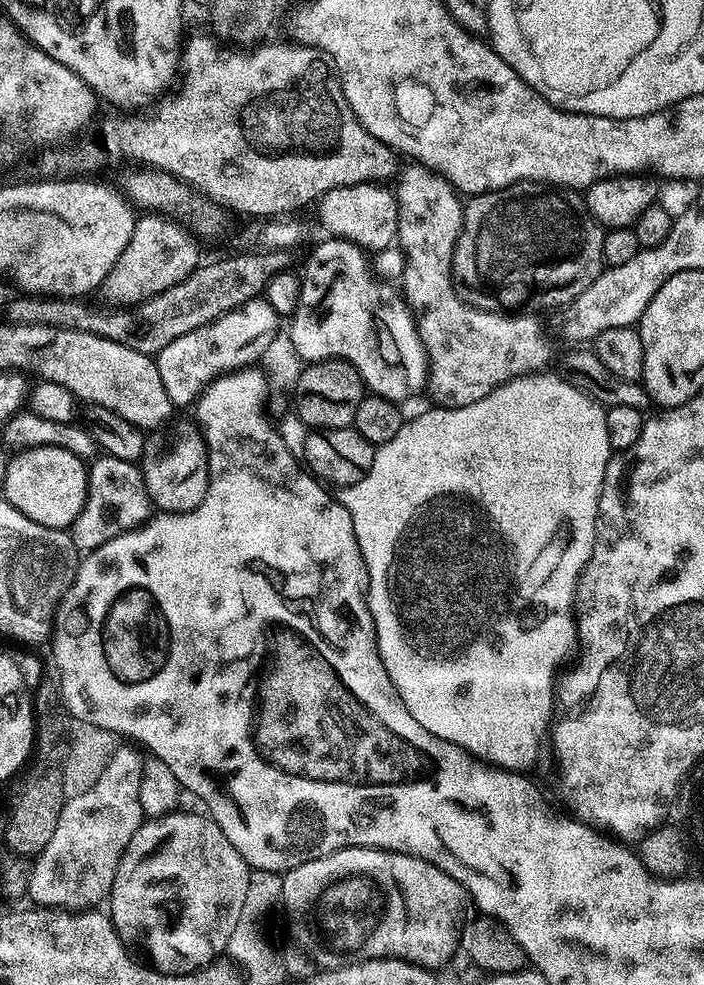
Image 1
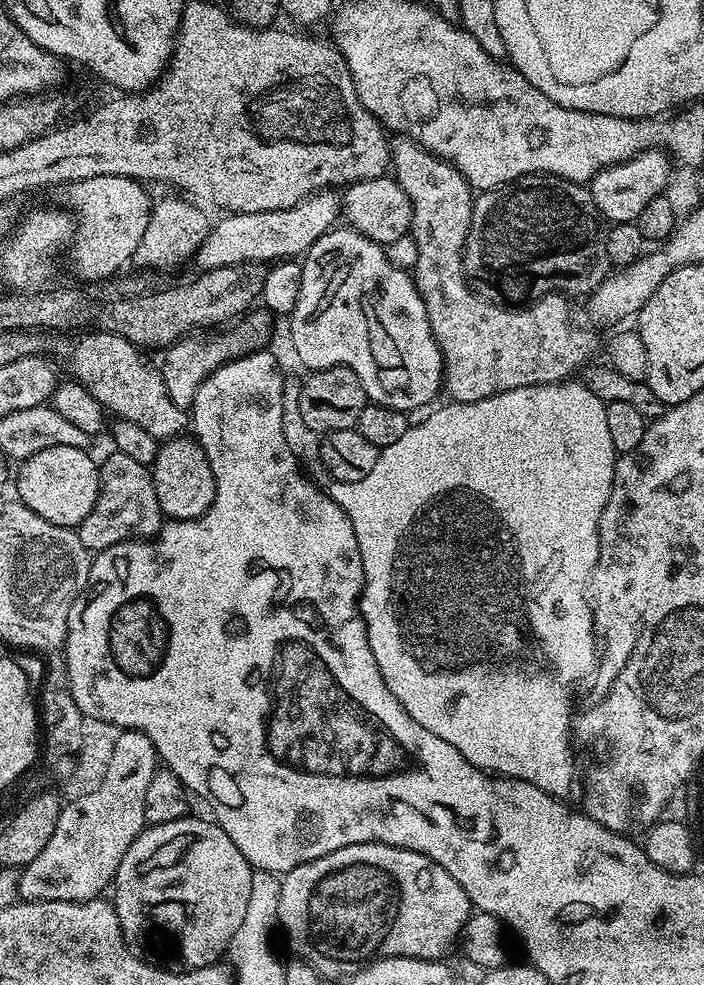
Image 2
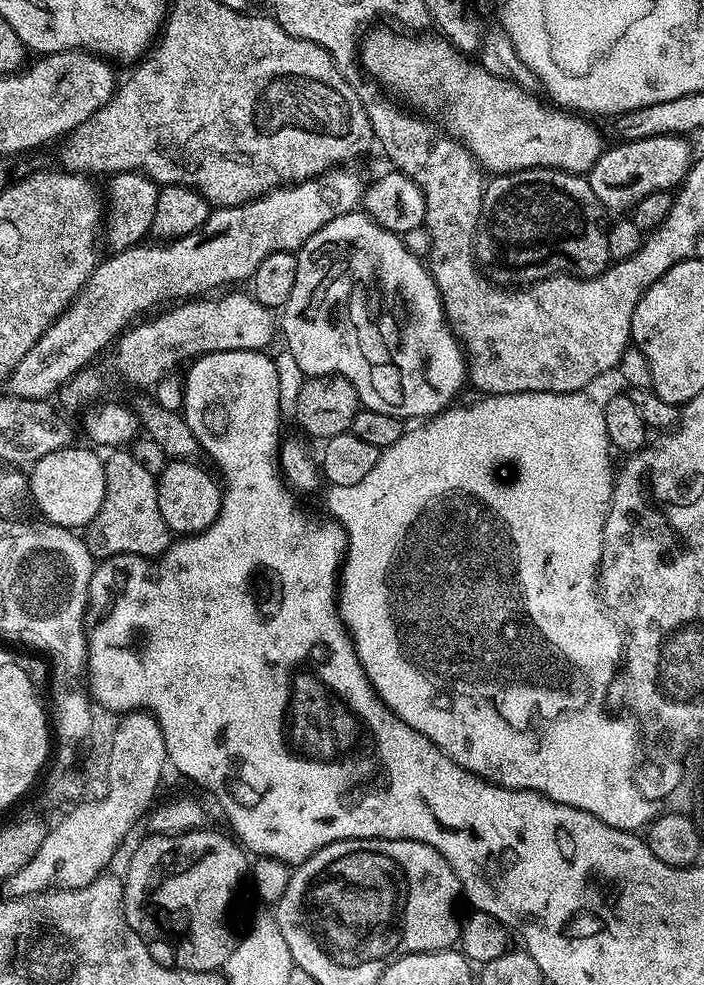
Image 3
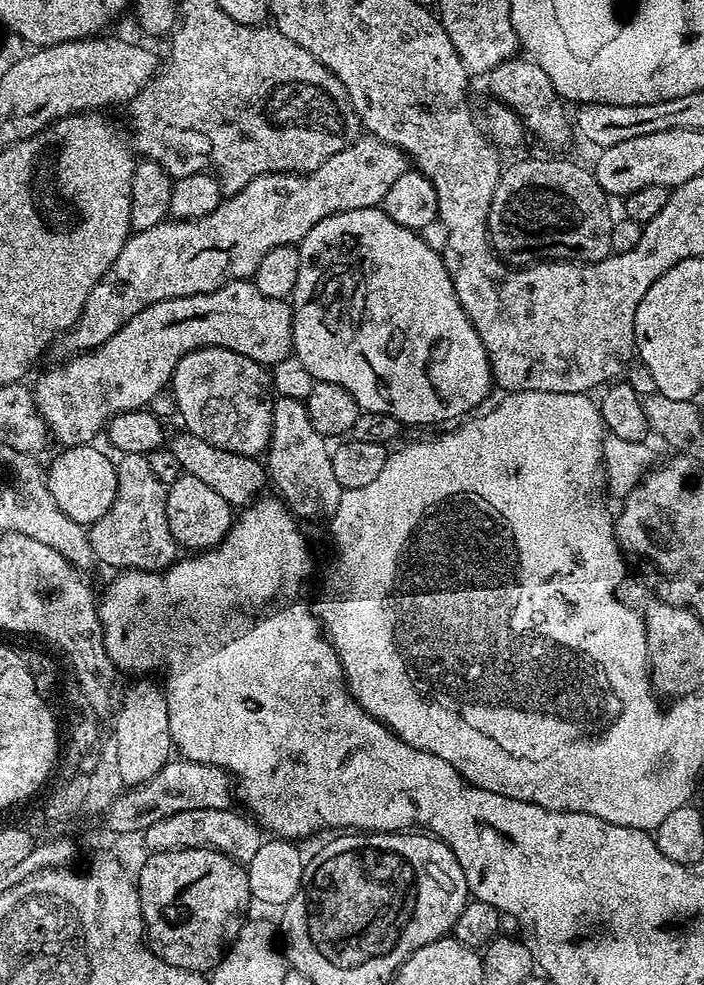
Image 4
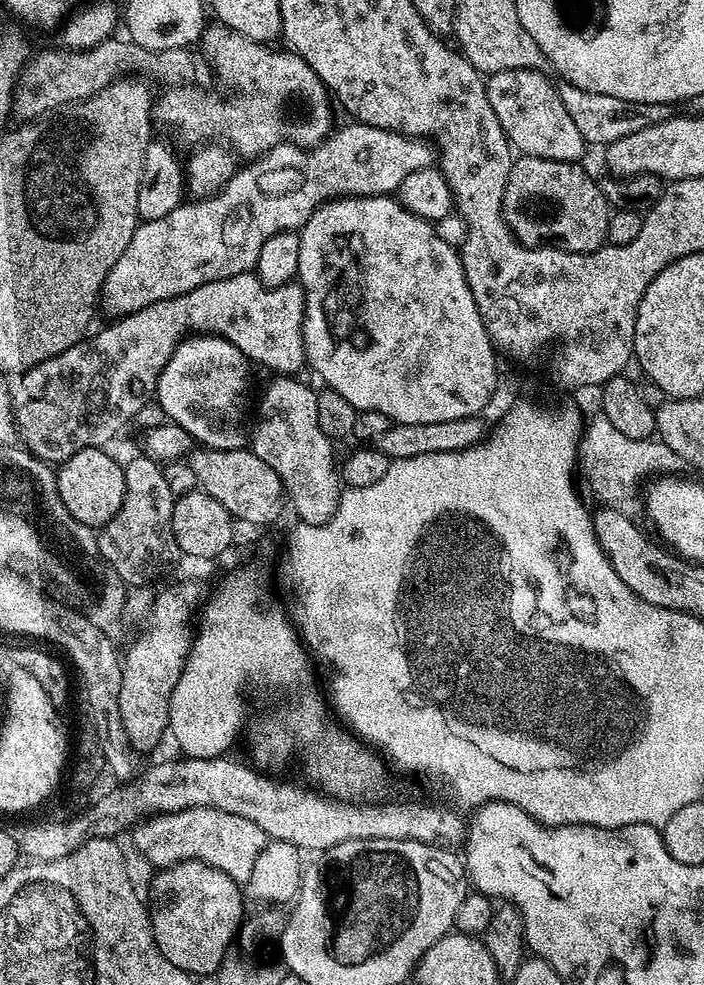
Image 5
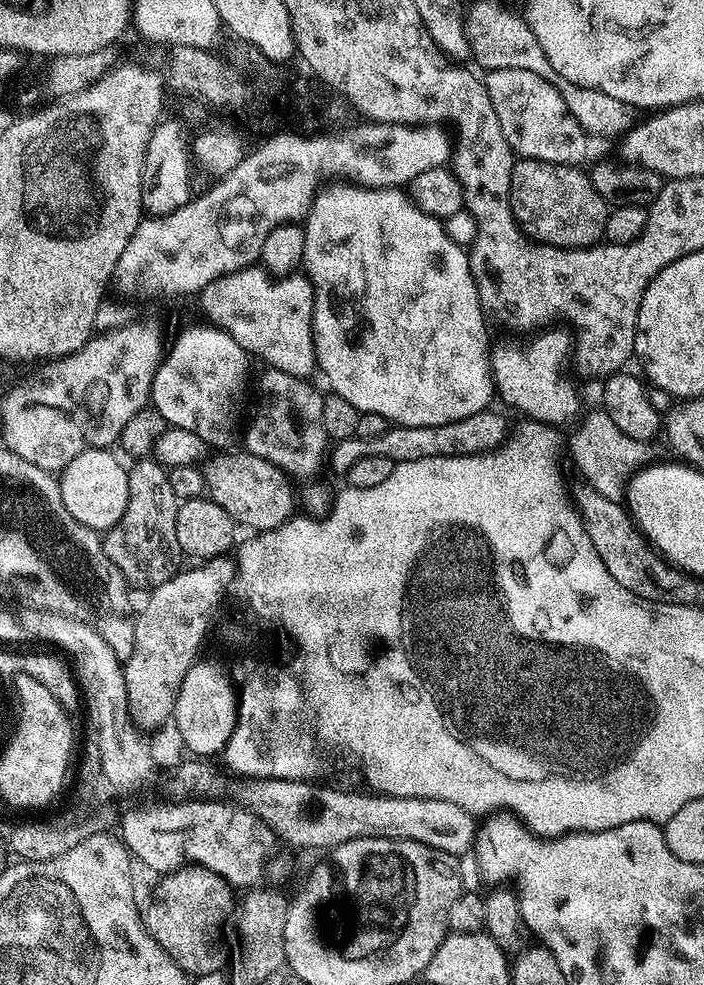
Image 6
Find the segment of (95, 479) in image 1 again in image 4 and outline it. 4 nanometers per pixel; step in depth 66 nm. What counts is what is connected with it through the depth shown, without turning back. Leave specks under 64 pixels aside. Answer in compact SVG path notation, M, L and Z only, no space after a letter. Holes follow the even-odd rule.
M126 452L119 459L115 461L114 502L110 502L110 510L87 529L92 555L106 567L116 568L112 570L133 568L143 572L163 572L178 559L178 545L174 534L170 534L170 522L166 518L168 489L158 482L154 470L150 470L147 455Z

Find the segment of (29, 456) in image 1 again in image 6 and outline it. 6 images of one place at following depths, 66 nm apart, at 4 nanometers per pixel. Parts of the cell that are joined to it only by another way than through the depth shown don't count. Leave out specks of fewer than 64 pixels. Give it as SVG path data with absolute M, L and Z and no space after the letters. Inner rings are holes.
M88 448L74 462L64 467L59 473L62 502L66 502L66 510L82 522L82 526L92 528L101 534L113 528L126 514L128 501L128 468L120 465L121 457L107 448Z

